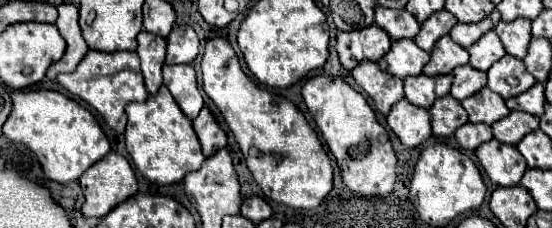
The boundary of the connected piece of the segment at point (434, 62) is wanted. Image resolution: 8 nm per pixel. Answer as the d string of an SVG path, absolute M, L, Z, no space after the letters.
M441 36L431 50L431 60L423 68L423 74L437 76L437 74L451 74L453 68L463 66L469 62L469 52L455 44L449 36Z

